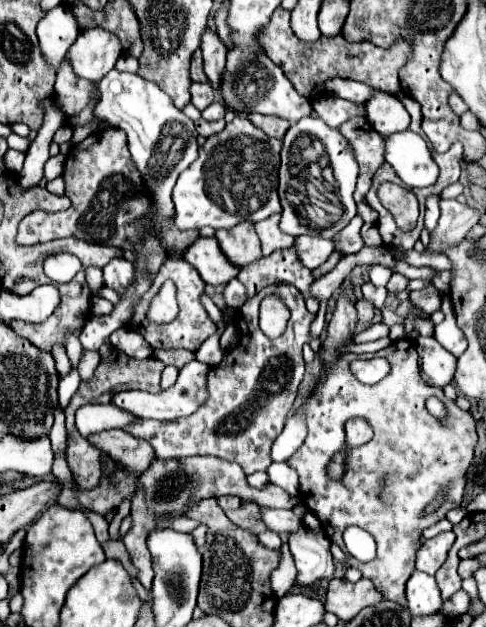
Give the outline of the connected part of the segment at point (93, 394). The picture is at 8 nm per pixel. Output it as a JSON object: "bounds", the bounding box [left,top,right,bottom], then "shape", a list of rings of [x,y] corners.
{"bounds":[66,351,164,433],"shape":[[[114,351],[110,353],[110,357],[104,357],[100,361],[100,365],[96,367],[94,371],[94,387],[92,387],[92,379],[88,381],[82,381],[78,391],[74,393],[74,397],[70,399],[68,407],[66,407],[66,425],[68,425],[68,433],[72,431],[74,427],[74,413],[78,407],[86,405],[86,403],[108,403],[112,399],[112,395],[116,391],[124,391],[124,389],[144,389],[144,391],[150,391],[150,393],[158,393],[162,391],[160,389],[160,373],[164,369],[164,363],[158,361],[158,359],[146,359],[146,361],[132,361],[132,369],[130,369],[130,359],[122,353]]]}

